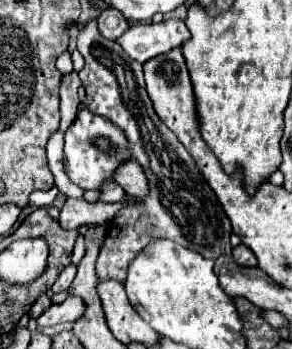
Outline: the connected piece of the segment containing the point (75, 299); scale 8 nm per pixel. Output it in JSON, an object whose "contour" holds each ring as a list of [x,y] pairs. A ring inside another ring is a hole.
{"contour":[[[67,296],[67,300],[63,300],[61,304],[53,304],[49,310],[45,310],[39,318],[37,324],[39,326],[55,326],[55,324],[63,324],[63,322],[75,322],[77,318],[81,318],[85,312],[85,302],[79,296]]]}

